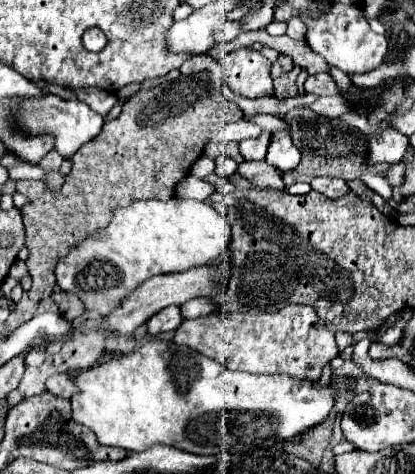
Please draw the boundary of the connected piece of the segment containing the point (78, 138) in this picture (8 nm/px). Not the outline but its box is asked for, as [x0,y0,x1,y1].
[17,95,103,157]

